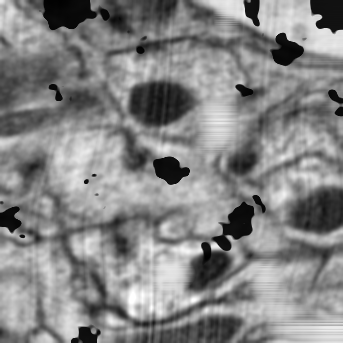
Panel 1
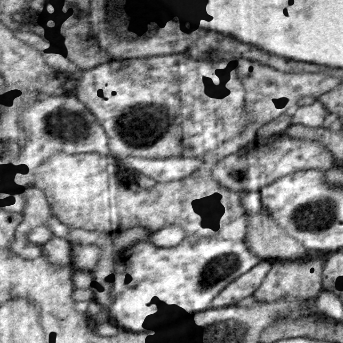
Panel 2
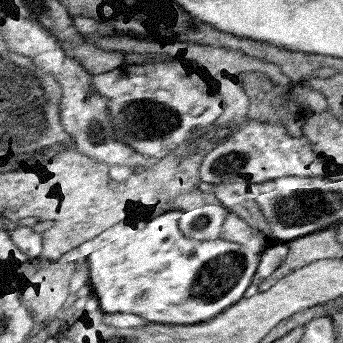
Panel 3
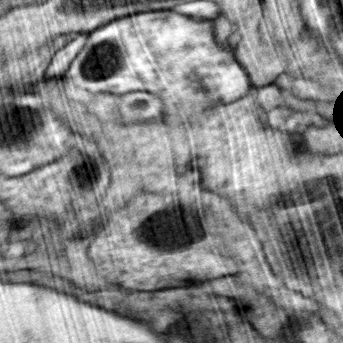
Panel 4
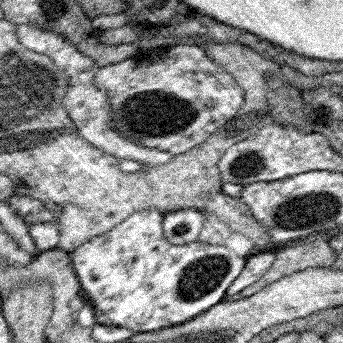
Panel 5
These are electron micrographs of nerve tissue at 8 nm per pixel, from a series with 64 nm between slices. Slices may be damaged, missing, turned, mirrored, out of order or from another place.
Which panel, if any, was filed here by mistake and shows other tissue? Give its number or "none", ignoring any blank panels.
none

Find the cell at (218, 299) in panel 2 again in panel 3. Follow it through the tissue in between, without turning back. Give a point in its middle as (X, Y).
(270, 262)

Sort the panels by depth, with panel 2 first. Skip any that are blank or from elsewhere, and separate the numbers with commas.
2, 1, 4, 5, 3

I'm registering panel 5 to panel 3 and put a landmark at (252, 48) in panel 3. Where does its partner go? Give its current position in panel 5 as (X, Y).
(264, 43)

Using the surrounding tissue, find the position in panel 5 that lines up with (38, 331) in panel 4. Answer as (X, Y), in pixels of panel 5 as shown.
(297, 10)

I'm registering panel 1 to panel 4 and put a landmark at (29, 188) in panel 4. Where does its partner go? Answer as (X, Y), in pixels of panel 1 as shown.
(302, 139)

